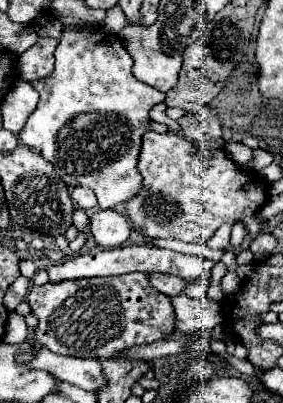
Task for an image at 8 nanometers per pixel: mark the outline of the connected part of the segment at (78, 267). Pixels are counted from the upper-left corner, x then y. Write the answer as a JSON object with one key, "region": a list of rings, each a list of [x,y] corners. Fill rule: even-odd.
{"region":[[[119,246],[119,248],[93,248],[87,254],[75,256],[65,264],[49,266],[49,282],[63,282],[63,280],[79,280],[79,278],[93,278],[93,276],[115,276],[127,272],[163,272],[181,276],[185,280],[195,280],[205,276],[215,266],[213,260],[203,260],[187,254],[179,254],[173,250],[153,248],[153,246]]]}

